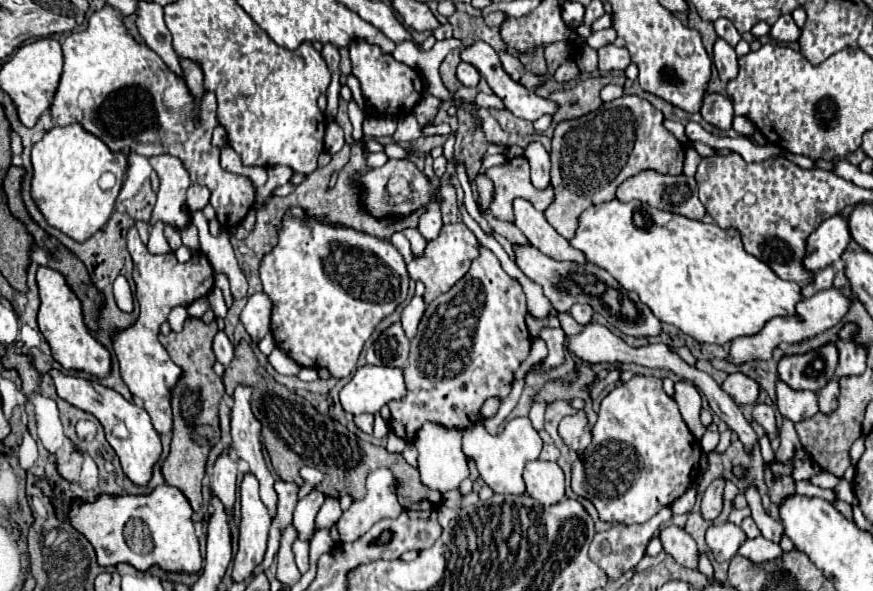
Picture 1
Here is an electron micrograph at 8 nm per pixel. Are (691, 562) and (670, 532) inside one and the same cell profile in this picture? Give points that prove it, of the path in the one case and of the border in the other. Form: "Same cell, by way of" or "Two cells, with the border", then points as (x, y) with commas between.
Same cell, by way of (679, 542)

